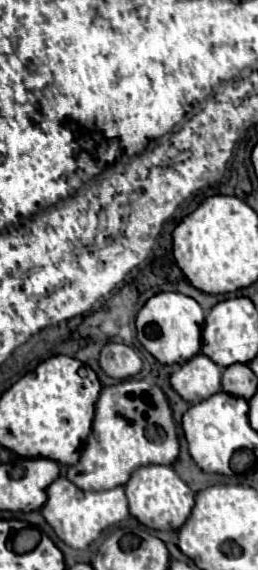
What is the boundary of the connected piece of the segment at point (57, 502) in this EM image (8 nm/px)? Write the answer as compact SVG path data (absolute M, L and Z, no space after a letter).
M62 475L48 487L48 501L42 507L42 515L66 545L74 549L86 549L106 527L128 517L128 501L124 487L114 487L108 491L82 491Z

